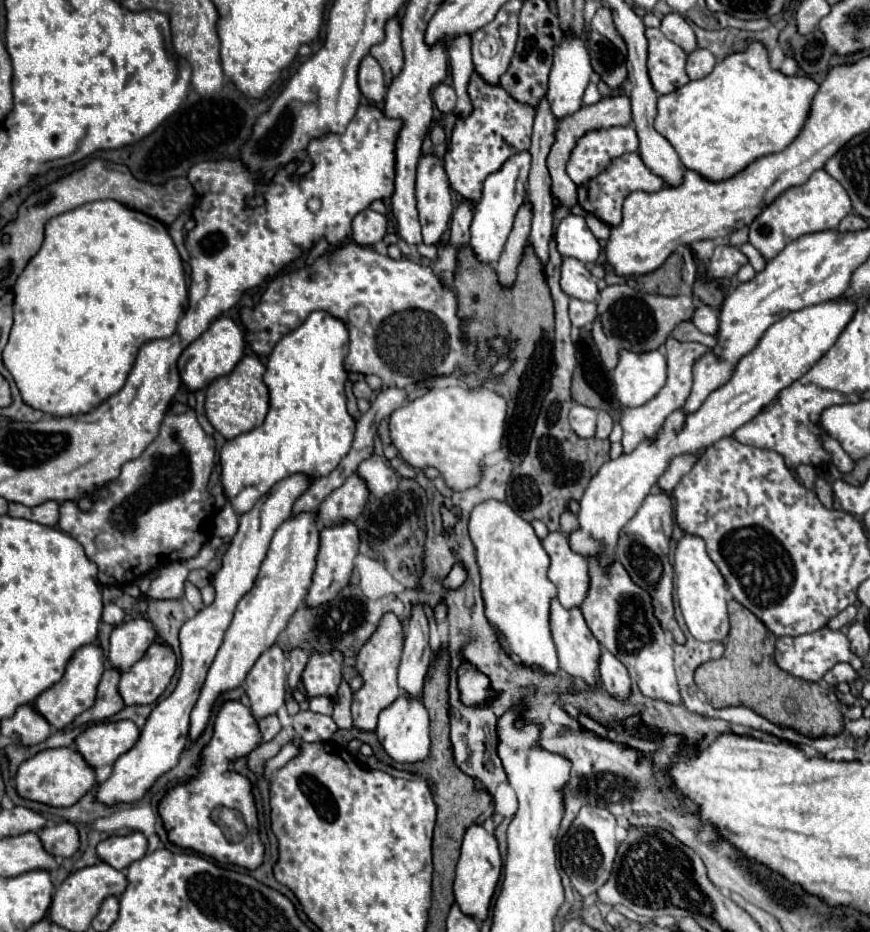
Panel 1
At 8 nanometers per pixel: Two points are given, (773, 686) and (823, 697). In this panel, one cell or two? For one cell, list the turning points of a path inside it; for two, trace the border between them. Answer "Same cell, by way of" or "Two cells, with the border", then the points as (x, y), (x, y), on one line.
Same cell, by way of (798, 693)

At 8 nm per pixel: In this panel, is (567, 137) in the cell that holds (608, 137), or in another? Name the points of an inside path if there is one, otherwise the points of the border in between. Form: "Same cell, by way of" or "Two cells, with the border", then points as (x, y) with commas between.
Two cells, with the border (579, 186), (570, 182), (570, 178), (565, 170), (569, 156), (577, 145), (577, 140), (584, 136), (585, 132), (589, 132), (589, 130), (633, 124)

